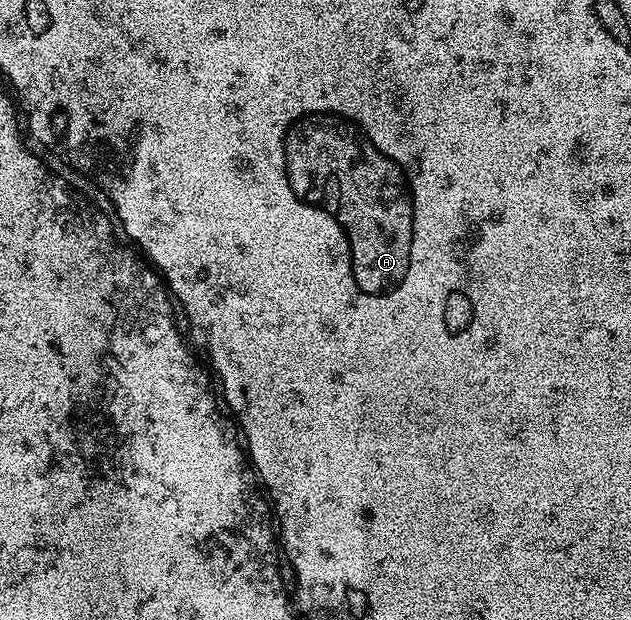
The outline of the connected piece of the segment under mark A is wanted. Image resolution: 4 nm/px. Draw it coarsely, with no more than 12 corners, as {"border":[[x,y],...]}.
{"border":[[369,126],[285,131],[295,196],[343,228],[365,298],[413,270],[417,194]]}

